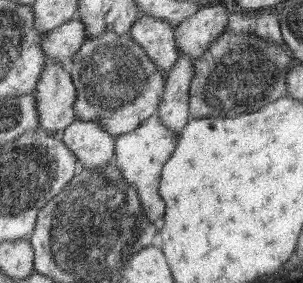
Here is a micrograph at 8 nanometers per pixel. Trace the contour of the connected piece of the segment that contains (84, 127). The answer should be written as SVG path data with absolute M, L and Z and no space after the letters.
M77 121L73 122L62 134L63 142L69 146L69 150L78 159L79 168L87 170L105 169L115 159L116 138L109 135L95 122Z

